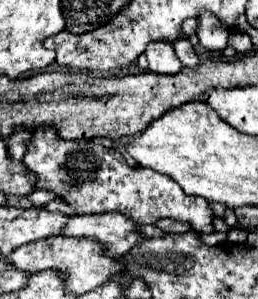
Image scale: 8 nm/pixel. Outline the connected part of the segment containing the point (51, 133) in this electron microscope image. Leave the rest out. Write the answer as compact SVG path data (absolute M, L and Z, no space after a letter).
M54 126L36 128L22 160L38 176L36 186L58 194L68 204L76 204L80 214L124 212L136 224L154 224L158 218L172 218L190 224L200 234L214 232L214 212L202 196L188 196L174 180L148 168L130 168L120 152L104 148L92 140L64 140Z

